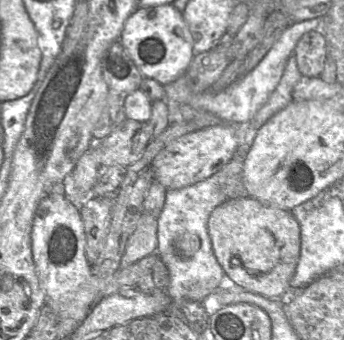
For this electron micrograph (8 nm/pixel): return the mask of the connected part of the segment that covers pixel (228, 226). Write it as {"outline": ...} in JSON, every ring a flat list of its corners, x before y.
{"outline":[[239,197,236,199,229,199,217,206,210,214,208,219,208,233,212,242,212,248,214,254,223,268,225,275,231,279,237,285,244,289,263,295,271,299,283,299,290,293,290,281,295,273,301,249,301,232,300,225,291,211,285,210,279,207,275,207,269,204,260,202,252,197]]}

